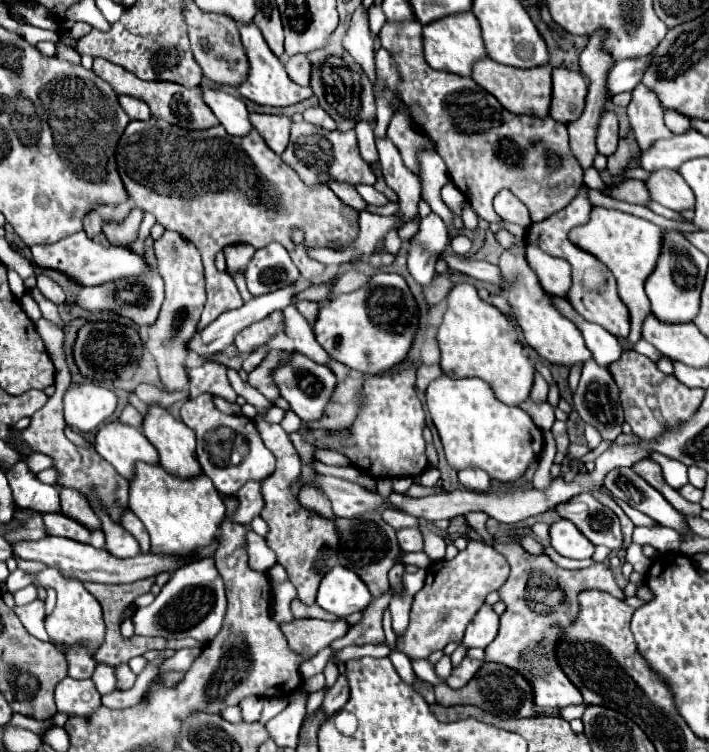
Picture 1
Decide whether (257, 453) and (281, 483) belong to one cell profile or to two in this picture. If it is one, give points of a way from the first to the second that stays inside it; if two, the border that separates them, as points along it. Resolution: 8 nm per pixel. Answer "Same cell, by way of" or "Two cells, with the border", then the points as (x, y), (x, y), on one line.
Two cells, with the border (254, 420), (261, 440), (263, 440), (265, 446), (276, 458), (275, 471), (266, 479), (262, 479)

